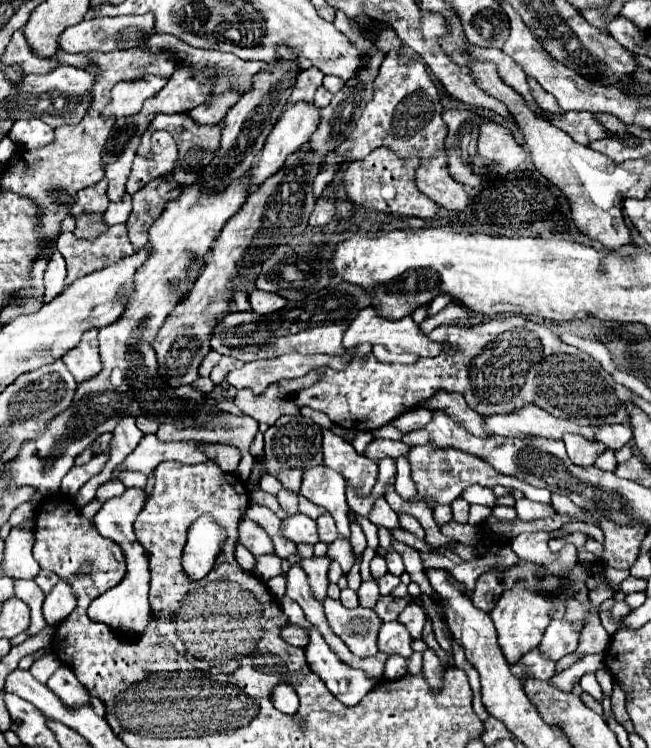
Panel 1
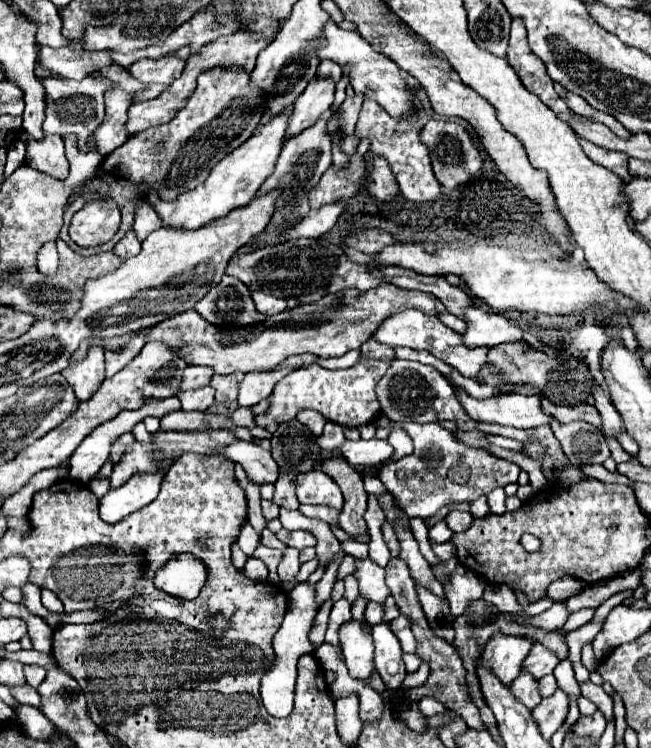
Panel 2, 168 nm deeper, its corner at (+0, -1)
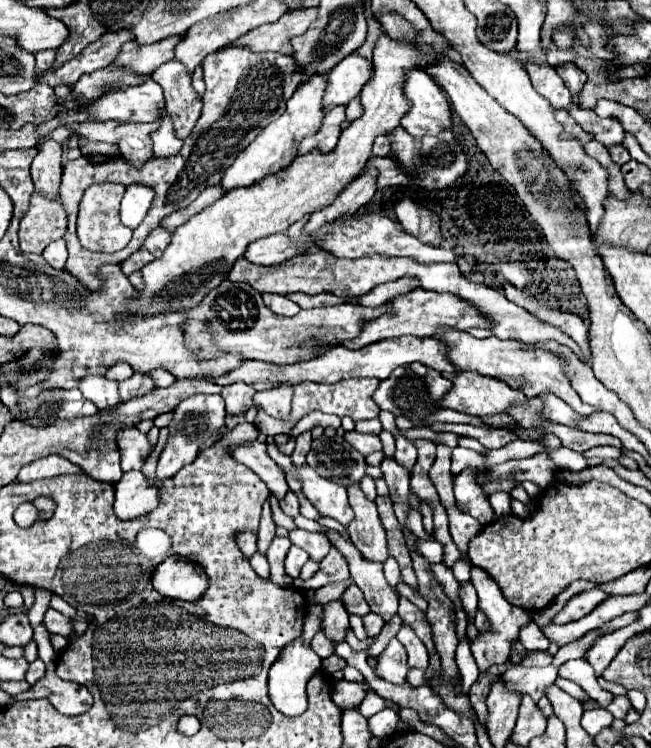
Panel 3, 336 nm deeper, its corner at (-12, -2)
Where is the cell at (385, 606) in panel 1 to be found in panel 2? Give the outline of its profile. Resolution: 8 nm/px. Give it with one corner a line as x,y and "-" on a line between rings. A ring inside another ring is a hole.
370,601
370,603
366,605
364,619
366,619
368,625
378,625
380,621
384,621
384,605
382,605
382,603
374,603
374,601

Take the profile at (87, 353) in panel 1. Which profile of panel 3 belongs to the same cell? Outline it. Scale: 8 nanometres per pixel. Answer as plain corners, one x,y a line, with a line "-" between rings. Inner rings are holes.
88,376
86,380
80,380
80,392
92,400
98,410
112,408
122,402
118,394
118,382
108,380
106,376

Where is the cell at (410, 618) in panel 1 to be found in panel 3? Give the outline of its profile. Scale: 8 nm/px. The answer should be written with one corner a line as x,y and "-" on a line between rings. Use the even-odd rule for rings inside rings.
402,626
400,632
396,634
396,638
404,644
406,652
408,652
408,666
410,668
420,668
424,670
428,666
428,652
426,646
422,644
422,640
414,634
414,630
410,626

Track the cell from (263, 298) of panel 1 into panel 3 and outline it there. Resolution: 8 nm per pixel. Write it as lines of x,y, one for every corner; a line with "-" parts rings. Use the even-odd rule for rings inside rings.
262,294
264,304
274,312
274,314
282,314
282,316
296,316
300,312
300,308
290,302
286,296
272,296
272,294

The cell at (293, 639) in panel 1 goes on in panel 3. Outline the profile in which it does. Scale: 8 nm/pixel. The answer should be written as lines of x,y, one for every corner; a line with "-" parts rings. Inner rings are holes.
300,638
292,640
292,644
288,644
288,648
284,648
284,652
280,652
278,660
270,668
268,690
270,690
270,700
276,706
276,710
280,710
286,716
300,716
308,706
306,684
314,674
320,672
320,666
322,666
322,660
316,652
312,652
310,646
304,646
304,642

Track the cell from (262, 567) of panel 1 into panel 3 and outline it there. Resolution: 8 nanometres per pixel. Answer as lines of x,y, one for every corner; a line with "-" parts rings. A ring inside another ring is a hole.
274,538
266,552
266,558
270,562
270,580
282,586
292,586
292,578
284,572
284,556
288,554
290,544
292,542
288,538

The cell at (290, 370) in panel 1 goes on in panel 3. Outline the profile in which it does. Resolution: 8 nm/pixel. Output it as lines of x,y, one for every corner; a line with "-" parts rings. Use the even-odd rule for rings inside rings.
282,384
280,388
272,388
268,392
256,392
254,402
260,404
270,416
278,420
288,420
292,410
292,386

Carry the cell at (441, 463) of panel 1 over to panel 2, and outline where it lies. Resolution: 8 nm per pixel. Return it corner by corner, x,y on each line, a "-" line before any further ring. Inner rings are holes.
391,421
389,427
378,427
376,437
383,440
388,439
390,429
393,427
402,428
410,435
410,439
414,441
414,453
384,465
378,473
378,477
386,485
388,493
398,501
400,509
410,519
418,517
422,521
428,521
440,509
444,509
452,503
470,503
470,501
494,491
496,487
506,487
508,483
518,479
518,473
512,473
512,469
518,469
514,463
510,463
506,459
498,459
484,449
466,447
464,443
456,441
454,435
450,431
446,431
444,427
440,427
438,423
420,424
-
462,465
468,473
460,473
460,475
454,475
452,479
448,479
450,469
452,467
458,469

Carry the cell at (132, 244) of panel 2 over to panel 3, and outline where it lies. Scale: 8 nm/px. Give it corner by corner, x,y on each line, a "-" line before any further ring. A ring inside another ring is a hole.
140,248
140,250
138,250
138,252
134,252
128,260
124,260
120,266
122,266
124,274
126,274
126,276
130,276
132,272
140,270
142,266
146,266
146,264
148,264
148,262
152,262
152,260
154,260
154,256
152,256
148,250

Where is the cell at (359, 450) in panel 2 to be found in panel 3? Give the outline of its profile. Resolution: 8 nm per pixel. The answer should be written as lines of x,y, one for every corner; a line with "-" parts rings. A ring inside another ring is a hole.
346,432
344,438
352,448
356,448
360,454
372,454
376,450
382,450
382,442
376,434
360,434
360,432

